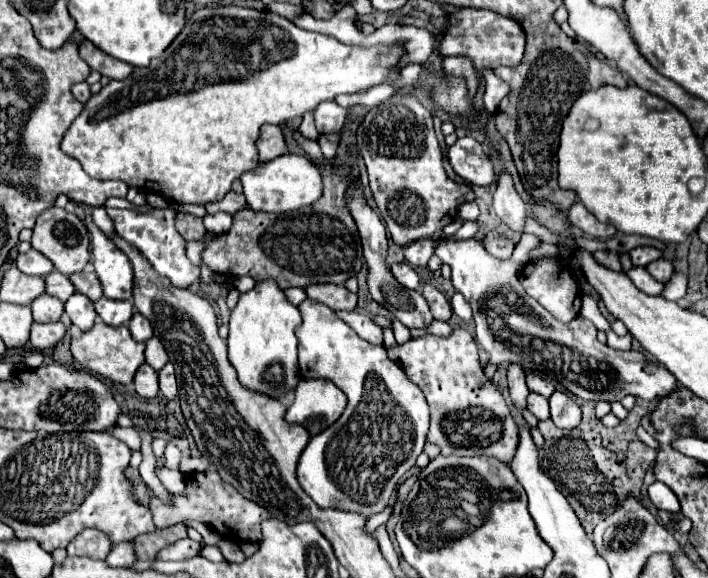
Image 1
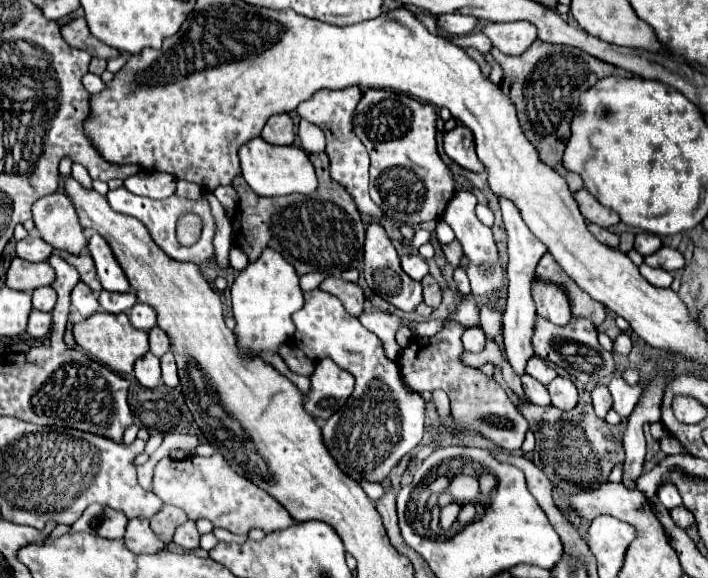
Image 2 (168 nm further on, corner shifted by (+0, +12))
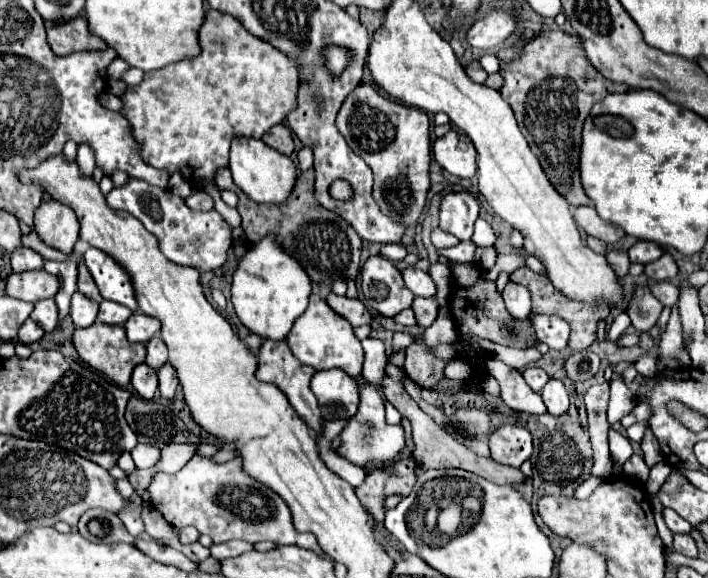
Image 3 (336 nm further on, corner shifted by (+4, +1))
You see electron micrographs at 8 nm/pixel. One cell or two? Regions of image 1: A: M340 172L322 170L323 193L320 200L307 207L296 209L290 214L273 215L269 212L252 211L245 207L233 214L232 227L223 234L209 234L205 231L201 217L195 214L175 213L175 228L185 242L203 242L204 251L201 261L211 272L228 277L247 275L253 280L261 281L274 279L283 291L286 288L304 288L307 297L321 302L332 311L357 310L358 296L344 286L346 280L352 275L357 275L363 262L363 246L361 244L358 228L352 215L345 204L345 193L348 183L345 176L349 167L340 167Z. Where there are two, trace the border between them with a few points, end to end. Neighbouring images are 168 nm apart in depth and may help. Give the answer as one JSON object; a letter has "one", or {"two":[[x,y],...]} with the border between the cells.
{"A":{"two":[[343,285],[325,282],[308,284],[304,288]]}}

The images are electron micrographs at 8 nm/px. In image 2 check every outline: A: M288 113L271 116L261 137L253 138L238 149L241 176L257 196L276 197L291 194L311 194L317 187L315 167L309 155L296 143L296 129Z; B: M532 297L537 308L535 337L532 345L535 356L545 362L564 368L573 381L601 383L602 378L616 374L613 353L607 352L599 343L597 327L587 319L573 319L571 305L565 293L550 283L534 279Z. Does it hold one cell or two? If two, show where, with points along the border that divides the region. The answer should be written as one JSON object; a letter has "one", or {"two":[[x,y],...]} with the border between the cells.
{"A":{"two":[[261,137],[274,144],[295,143]]},"B":{"two":[[538,316],[547,319],[556,326],[566,325],[571,317]]}}

